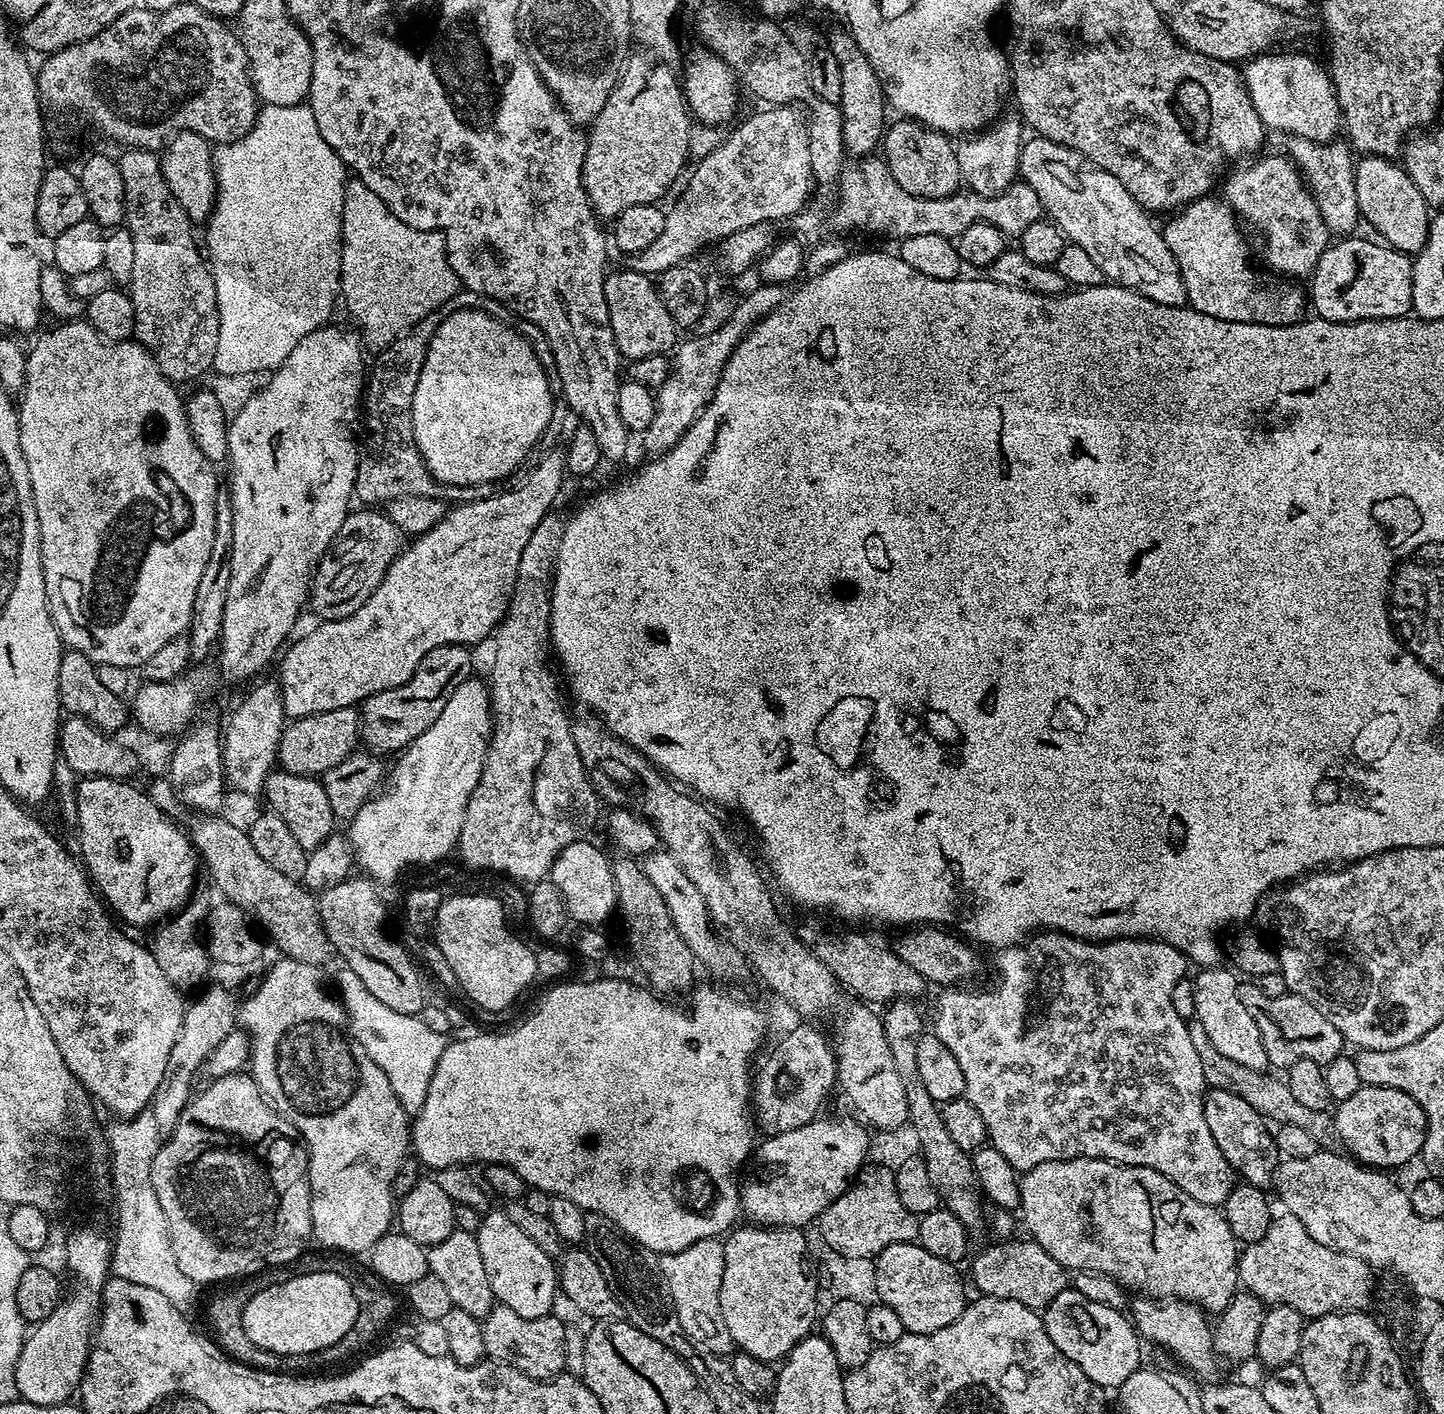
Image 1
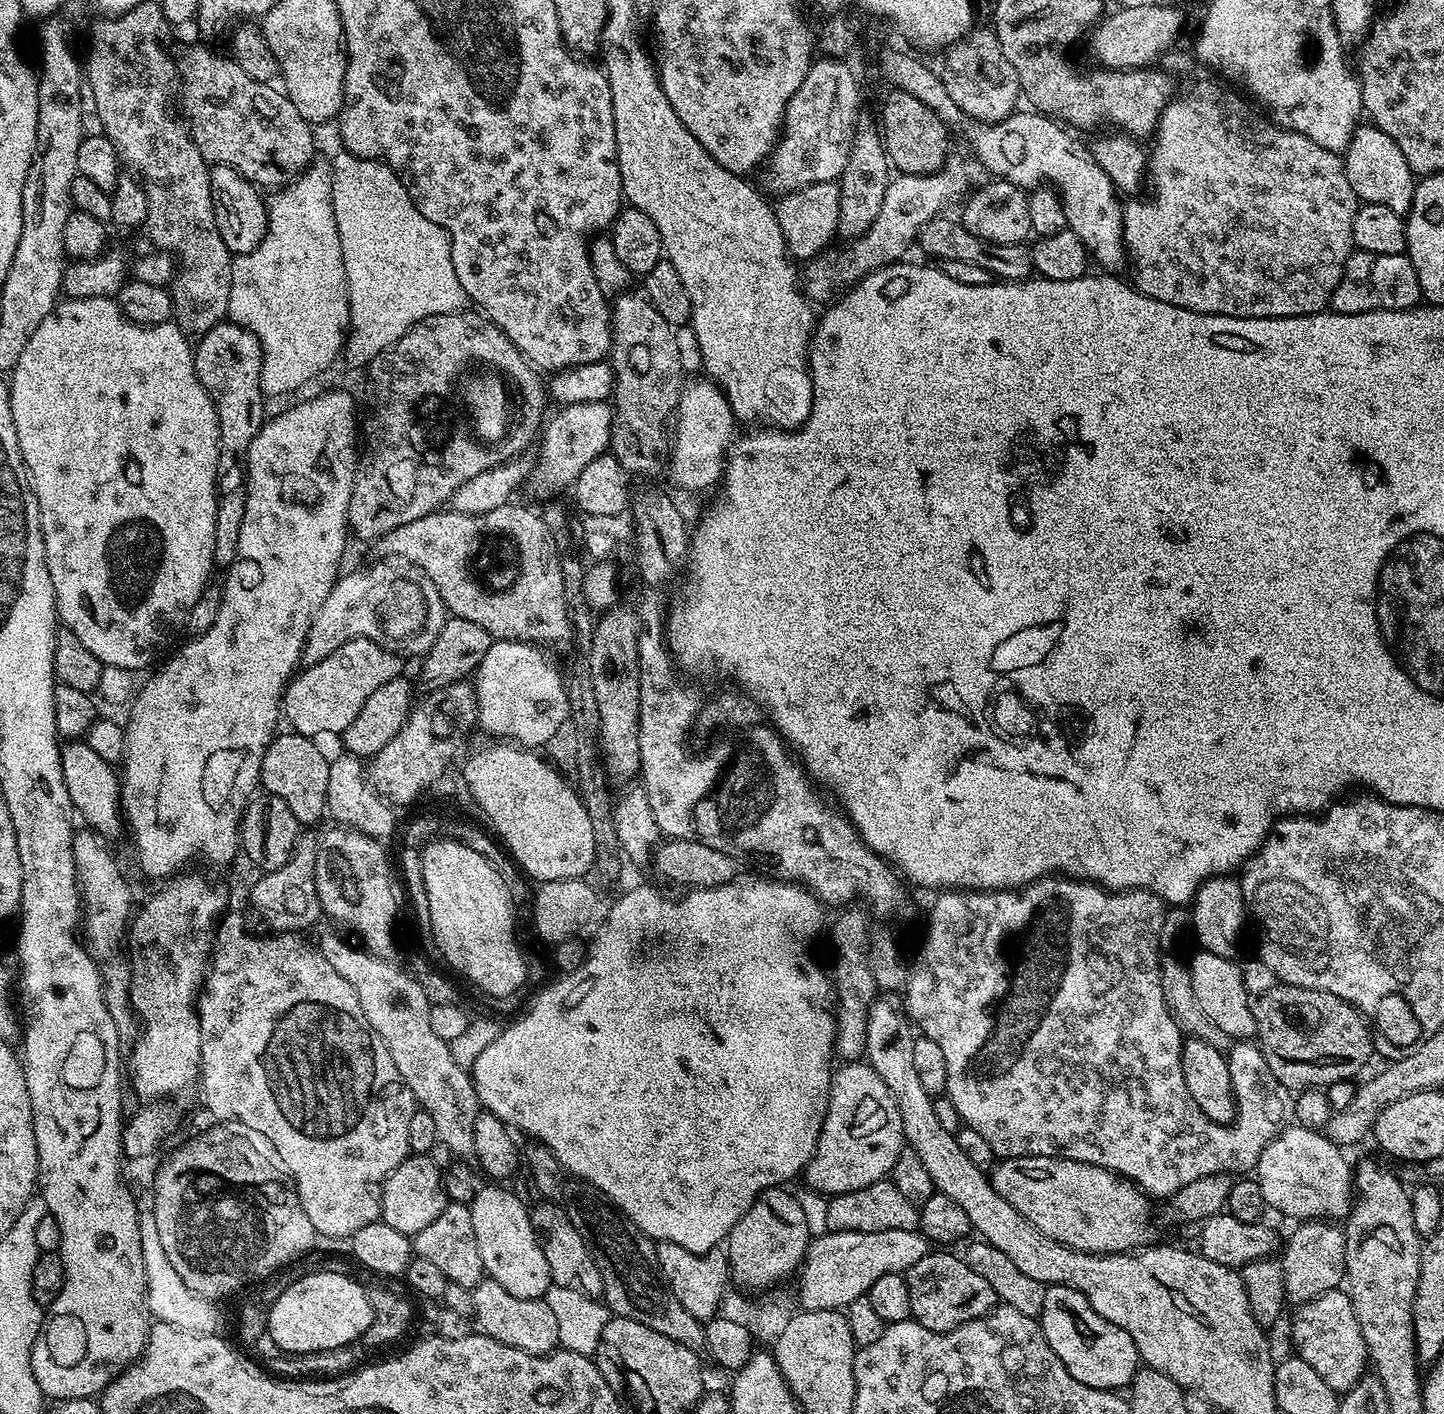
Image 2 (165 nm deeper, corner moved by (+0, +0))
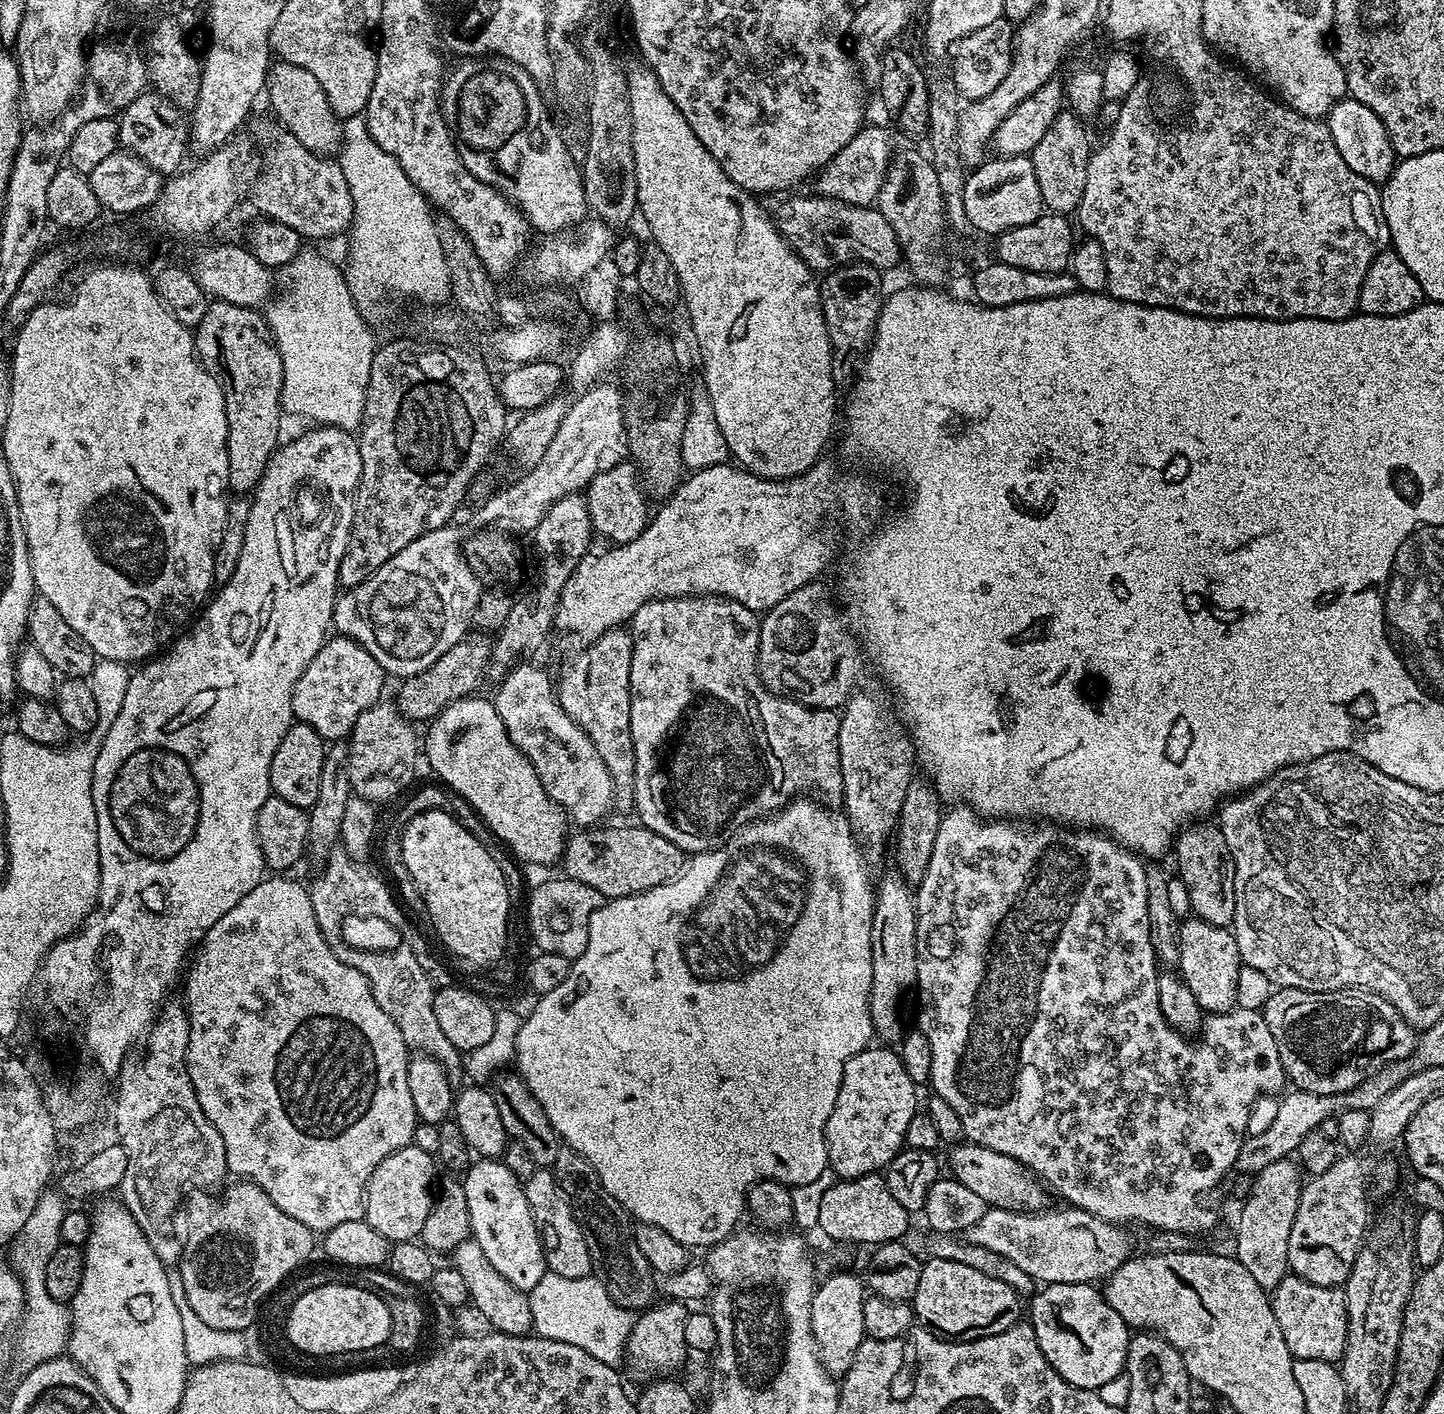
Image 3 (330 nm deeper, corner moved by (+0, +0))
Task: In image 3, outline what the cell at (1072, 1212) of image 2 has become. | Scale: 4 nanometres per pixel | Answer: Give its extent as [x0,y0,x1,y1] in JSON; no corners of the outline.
[946,1142,1049,1212]

